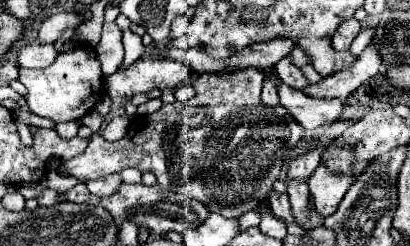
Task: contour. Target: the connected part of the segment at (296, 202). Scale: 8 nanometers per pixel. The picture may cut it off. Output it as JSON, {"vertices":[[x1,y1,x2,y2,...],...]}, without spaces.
{"vertices":[[286,181,286,185,288,185,288,195,290,195,292,215,294,215,296,223,306,225,310,221,310,213,312,213,308,185,302,181]]}

